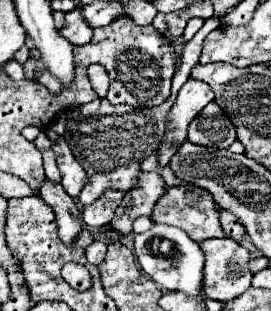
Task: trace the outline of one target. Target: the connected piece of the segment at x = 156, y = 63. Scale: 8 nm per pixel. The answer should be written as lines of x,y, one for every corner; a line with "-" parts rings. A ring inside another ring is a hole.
118,17
106,27
94,29
88,45
74,47
74,61
96,61
110,75
108,101
112,105
130,103
132,107
156,107
170,97
170,83
176,69
176,53
152,25
140,27
130,17

